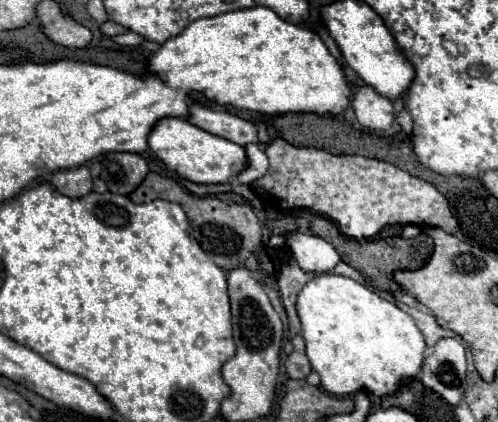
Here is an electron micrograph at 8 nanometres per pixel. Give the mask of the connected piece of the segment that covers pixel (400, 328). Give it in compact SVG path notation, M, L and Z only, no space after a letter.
M330 272L316 274L298 292L296 310L302 324L302 336L306 342L306 354L310 358L312 370L320 374L322 388L330 394L346 396L358 390L366 390L374 396L394 394L400 384L408 382L410 378L414 378L414 374L422 370L426 344L412 316L400 310L396 304L380 298L366 284L360 284L340 274L330 274Z

